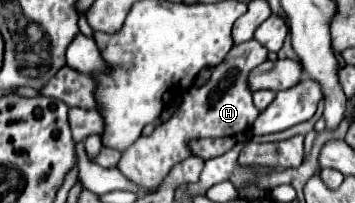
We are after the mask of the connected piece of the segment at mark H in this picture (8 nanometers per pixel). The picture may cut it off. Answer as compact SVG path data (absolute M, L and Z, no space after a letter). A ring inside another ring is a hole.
M254 39L232 47L222 65L216 65L212 69L212 75L206 85L190 87L184 93L180 107L174 111L174 117L156 127L152 135L140 137L132 147L122 153L118 169L140 187L154 187L164 181L164 177L172 171L174 165L192 155L190 141L204 137L238 137L242 133L248 133L248 129L252 129L254 121L260 115L260 111L252 103L248 75L264 61L268 61L268 51Z

